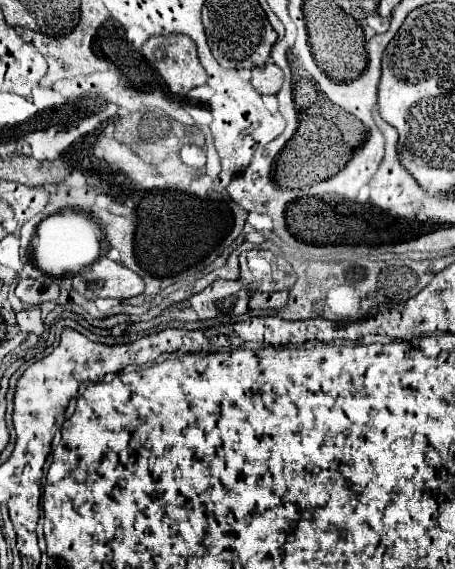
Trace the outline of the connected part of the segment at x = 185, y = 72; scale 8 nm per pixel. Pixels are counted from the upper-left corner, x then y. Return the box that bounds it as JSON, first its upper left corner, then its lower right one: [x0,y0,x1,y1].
[143,35,207,95]

